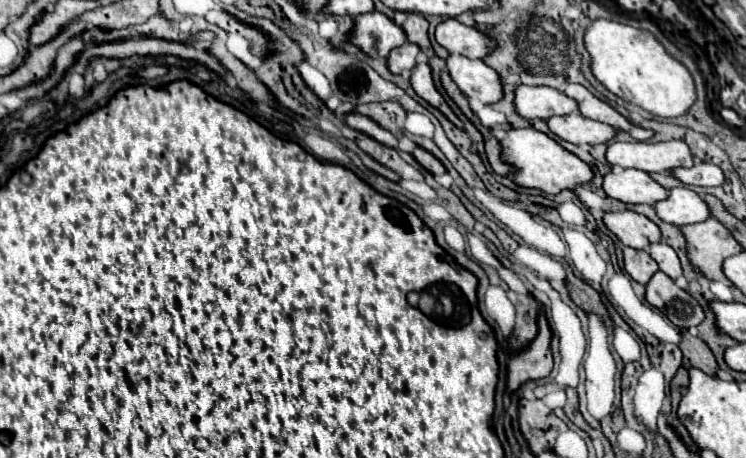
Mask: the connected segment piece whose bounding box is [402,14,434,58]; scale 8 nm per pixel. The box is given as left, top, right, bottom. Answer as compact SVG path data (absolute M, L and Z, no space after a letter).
M408 14L408 20L402 24L406 36L410 42L418 44L422 48L422 52L426 52L428 58L434 56L430 38L428 38L428 20L422 14Z

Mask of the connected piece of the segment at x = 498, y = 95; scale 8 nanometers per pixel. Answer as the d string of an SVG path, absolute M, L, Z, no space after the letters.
M450 54L446 66L450 70L452 80L470 100L494 104L496 100L504 98L500 74L488 64L484 64L484 60L472 60L460 54Z

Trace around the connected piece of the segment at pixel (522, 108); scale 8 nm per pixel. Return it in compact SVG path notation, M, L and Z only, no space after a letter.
M524 86L516 88L516 112L528 120L542 118L548 120L552 116L572 114L576 112L576 100L564 96L564 92L550 86Z

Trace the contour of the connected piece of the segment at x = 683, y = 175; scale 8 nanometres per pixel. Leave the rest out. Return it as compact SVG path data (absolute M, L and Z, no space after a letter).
M698 162L692 168L676 168L672 174L688 186L720 186L724 182L724 172L720 166L710 162Z

